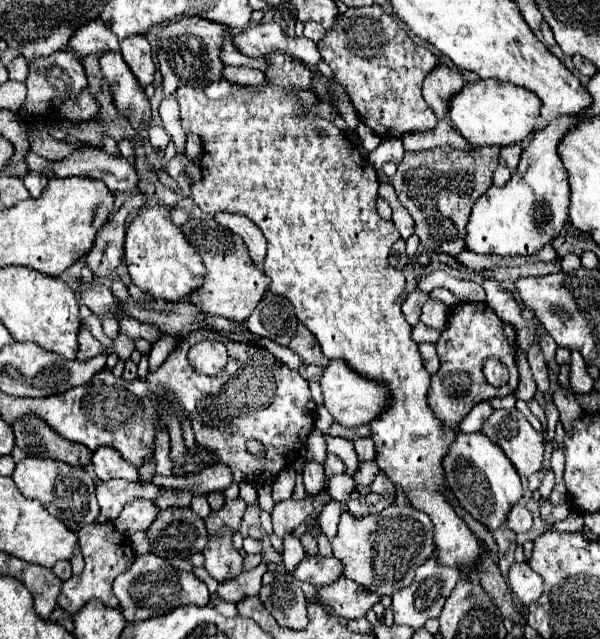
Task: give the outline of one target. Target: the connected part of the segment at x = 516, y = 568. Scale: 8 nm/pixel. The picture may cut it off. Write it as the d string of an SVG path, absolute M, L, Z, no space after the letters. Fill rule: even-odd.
M513 563L509 567L509 587L519 597L521 603L533 603L541 597L543 579L527 565L527 563Z

